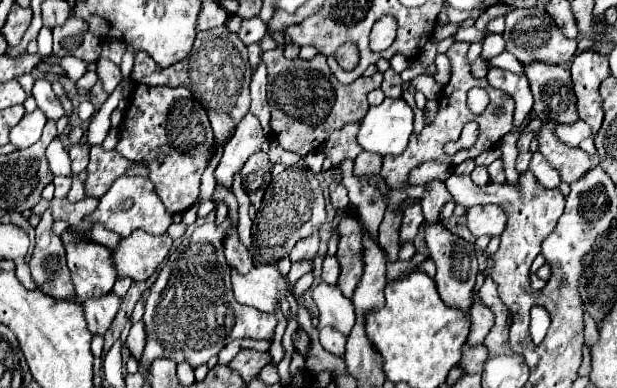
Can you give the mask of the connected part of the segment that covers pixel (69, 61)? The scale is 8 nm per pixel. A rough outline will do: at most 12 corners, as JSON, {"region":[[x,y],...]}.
{"region":[[57,58],[47,62],[63,66],[75,82],[87,72],[87,62],[77,58]]}

